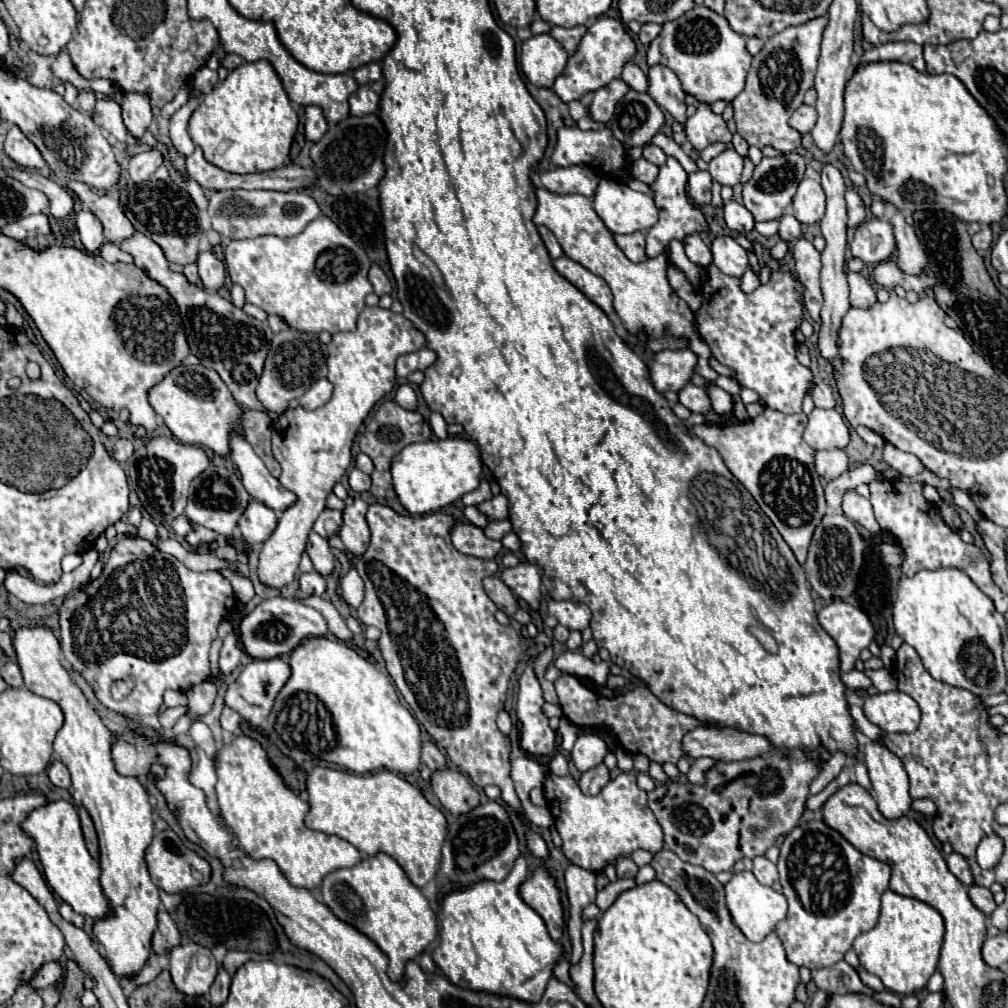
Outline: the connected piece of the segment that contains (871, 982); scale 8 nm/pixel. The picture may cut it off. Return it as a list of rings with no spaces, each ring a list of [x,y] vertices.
[[[857,968],[857,974],[859,974],[859,978],[861,978],[861,982],[865,984],[865,986],[869,986],[869,988],[873,988],[873,990],[885,990],[885,986],[883,986],[883,982],[877,978],[877,976],[873,976],[873,974],[869,974],[865,968]]]

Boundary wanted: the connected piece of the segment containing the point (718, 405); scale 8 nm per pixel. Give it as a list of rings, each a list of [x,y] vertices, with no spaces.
[[[711,388],[711,400],[713,400],[713,410],[719,412],[719,414],[725,414],[725,412],[731,412],[733,410],[733,404],[731,404],[731,394],[721,390],[721,388]]]

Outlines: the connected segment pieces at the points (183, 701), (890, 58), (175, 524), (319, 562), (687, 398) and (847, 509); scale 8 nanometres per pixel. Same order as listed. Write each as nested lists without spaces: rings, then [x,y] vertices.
[[[166,690],[163,696],[164,705],[166,707],[176,707],[176,706],[187,706],[188,700],[183,692]]]
[[[885,42],[881,46],[873,46],[871,50],[863,52],[859,62],[905,62],[919,72],[925,70],[923,48],[915,42]]]
[[[181,516],[181,518],[175,518],[171,524],[169,524],[169,530],[175,534],[175,536],[179,536],[179,538],[183,538],[189,530],[191,530],[191,522],[185,518],[185,516]]]
[[[315,532],[309,534],[307,554],[309,554],[311,562],[313,562],[313,568],[319,574],[327,576],[327,574],[333,572],[333,568],[335,568],[335,556],[333,556],[333,552],[329,548],[329,542],[325,538],[321,538],[319,534],[315,534]]]
[[[695,384],[685,386],[685,390],[679,392],[679,402],[689,408],[691,412],[699,412],[699,414],[707,414],[711,410],[711,400],[705,388],[699,388]]]
[[[851,490],[851,492],[845,494],[841,508],[843,508],[843,514],[845,514],[849,520],[861,524],[861,526],[867,528],[871,534],[878,535],[881,532],[881,528],[879,524],[877,524],[877,520],[875,520],[871,502],[869,502],[867,498],[859,496],[855,490]]]

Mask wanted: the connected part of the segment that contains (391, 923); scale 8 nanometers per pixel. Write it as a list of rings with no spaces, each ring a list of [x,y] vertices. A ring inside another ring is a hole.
[[[387,854],[367,856],[353,868],[341,868],[341,870],[331,872],[321,884],[321,894],[323,894],[323,902],[331,908],[331,912],[339,920],[347,922],[349,926],[353,926],[355,930],[365,934],[369,940],[373,940],[379,946],[379,950],[389,958],[387,974],[393,982],[401,982],[401,978],[405,974],[405,964],[409,960],[415,960],[419,954],[423,954],[437,938],[435,910],[431,908],[429,900],[421,894],[421,890],[411,884],[411,880],[403,872],[403,868]]]

